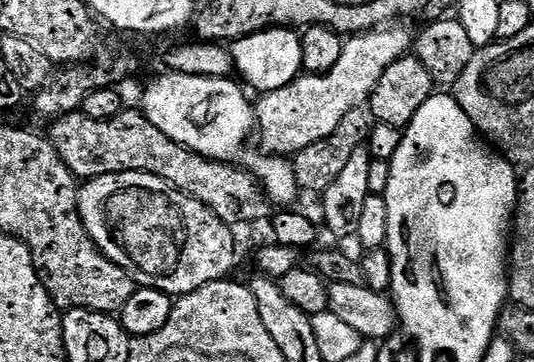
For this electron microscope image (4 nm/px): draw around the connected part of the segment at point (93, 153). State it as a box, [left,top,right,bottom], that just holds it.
[49,109,273,224]

